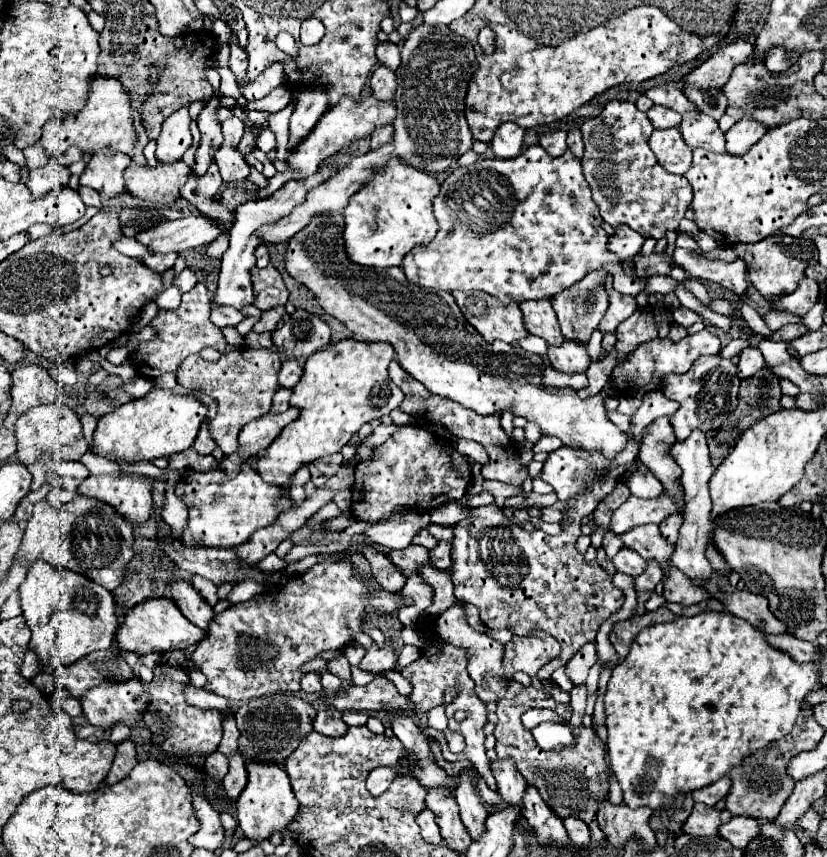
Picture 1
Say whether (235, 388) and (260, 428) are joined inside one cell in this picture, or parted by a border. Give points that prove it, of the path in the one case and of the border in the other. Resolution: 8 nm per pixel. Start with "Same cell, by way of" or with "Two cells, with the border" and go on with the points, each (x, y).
Two cells, with the border (226, 456), (238, 450), (238, 437), (242, 427), (251, 423), (254, 419), (260, 418), (263, 414), (270, 412)

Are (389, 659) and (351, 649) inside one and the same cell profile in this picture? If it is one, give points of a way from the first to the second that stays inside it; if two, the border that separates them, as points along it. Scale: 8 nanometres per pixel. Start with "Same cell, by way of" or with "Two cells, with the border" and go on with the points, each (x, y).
Two cells, with the border (359, 666), (359, 664), (362, 662), (362, 659), (364, 659), (364, 657), (366, 656), (367, 649)

